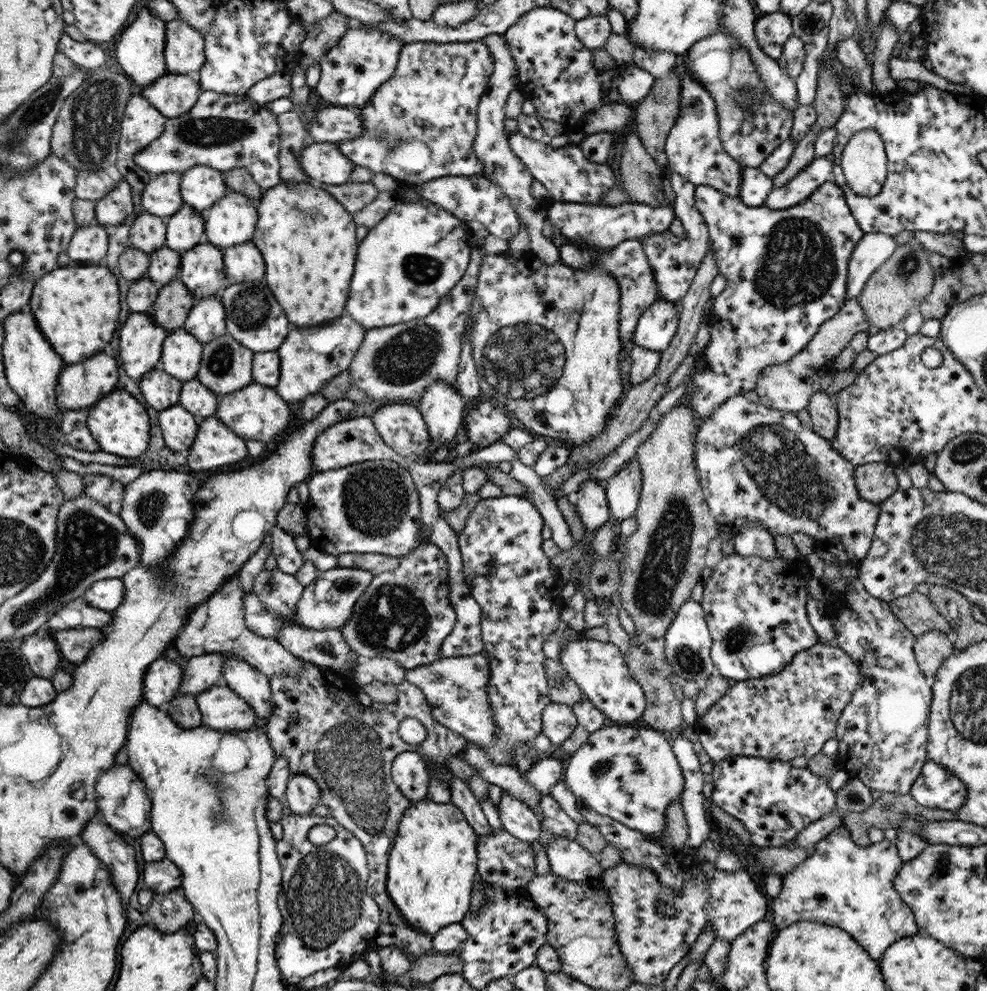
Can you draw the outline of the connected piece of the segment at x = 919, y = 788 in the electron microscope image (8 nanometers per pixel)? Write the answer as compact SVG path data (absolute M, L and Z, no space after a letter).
M927 760L910 792L918 804L956 811L967 800L965 784L947 768Z

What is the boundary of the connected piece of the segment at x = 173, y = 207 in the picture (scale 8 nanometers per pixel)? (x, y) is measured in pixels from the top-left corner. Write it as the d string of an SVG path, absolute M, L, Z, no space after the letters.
M180 172L153 175L142 191L142 208L164 219L175 215L184 205L182 180Z

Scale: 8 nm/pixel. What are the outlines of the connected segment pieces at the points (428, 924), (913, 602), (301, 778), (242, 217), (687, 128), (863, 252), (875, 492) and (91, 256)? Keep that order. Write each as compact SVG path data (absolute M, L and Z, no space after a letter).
M429 798L415 800L407 808L389 853L386 891L404 919L420 932L434 935L450 924L461 923L471 909L471 895L479 880L479 840L462 809L449 802Z
M914 591L908 596L900 596L890 603L893 613L915 637L924 632L930 632L930 630L943 632L952 639L955 637L953 624L943 618L928 596Z
M304 774L291 775L282 800L287 812L292 814L312 813L322 802L322 789L317 781Z
M230 190L223 199L205 211L205 220L207 242L224 250L252 240L259 212L256 212L250 198Z
M685 72L681 79L681 107L664 144L667 155L666 168L688 179L696 187L704 185L731 197L739 196L741 164L738 164L723 148L719 137L719 113L711 93Z
M882 232L865 233L849 260L845 302L857 300L869 276L892 256L897 246L893 236Z
M874 462L855 467L855 484L859 496L880 504L899 490L895 467L888 463Z
M93 222L78 226L66 253L74 265L98 265L105 261L109 247L109 229Z

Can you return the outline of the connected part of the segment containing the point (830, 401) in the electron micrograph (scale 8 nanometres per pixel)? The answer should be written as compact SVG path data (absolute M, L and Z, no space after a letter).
M819 391L809 400L807 410L812 419L812 431L826 440L833 440L840 420L834 399Z

